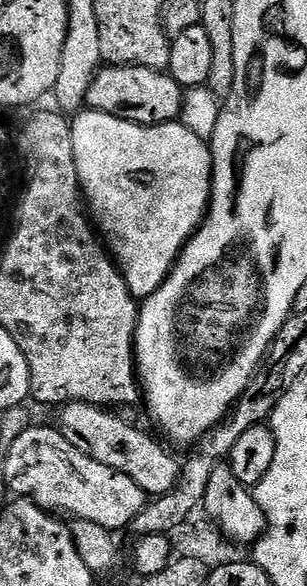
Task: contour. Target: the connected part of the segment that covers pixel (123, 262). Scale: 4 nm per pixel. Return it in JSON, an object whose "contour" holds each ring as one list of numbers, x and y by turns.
{"contour":[[89,109,79,110,73,116,70,128,78,183,82,186,84,203,92,216,93,226,112,252,132,297,139,301,147,299,160,289,184,245,201,227,210,210,214,170,209,142,196,137,196,133,192,133,192,129,185,127,181,121,145,127]]}

